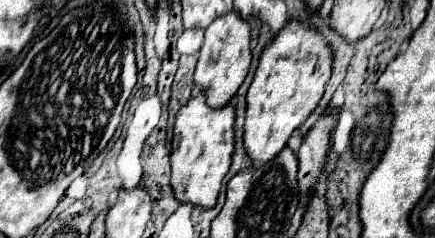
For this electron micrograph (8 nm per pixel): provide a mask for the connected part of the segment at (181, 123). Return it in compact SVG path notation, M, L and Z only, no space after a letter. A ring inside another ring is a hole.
M199 91L185 107L179 109L173 129L171 149L171 189L181 203L211 209L217 203L221 181L229 171L233 155L233 123L235 109L231 105L211 109L205 103L205 95Z

